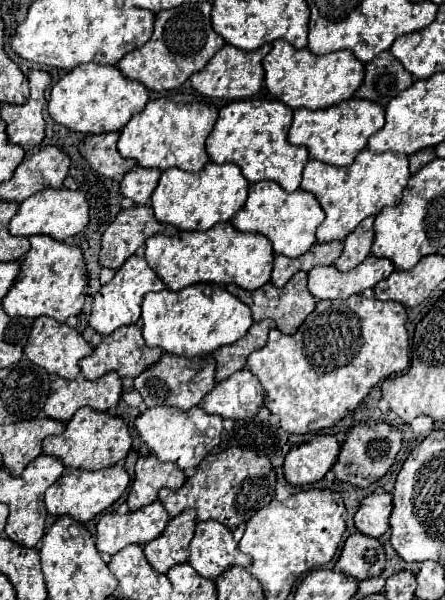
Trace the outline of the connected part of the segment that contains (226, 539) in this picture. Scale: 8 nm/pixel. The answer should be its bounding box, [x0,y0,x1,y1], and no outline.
[189,521,251,579]

